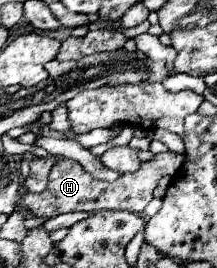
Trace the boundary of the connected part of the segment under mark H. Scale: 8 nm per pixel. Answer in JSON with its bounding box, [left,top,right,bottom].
[21,152,185,222]

